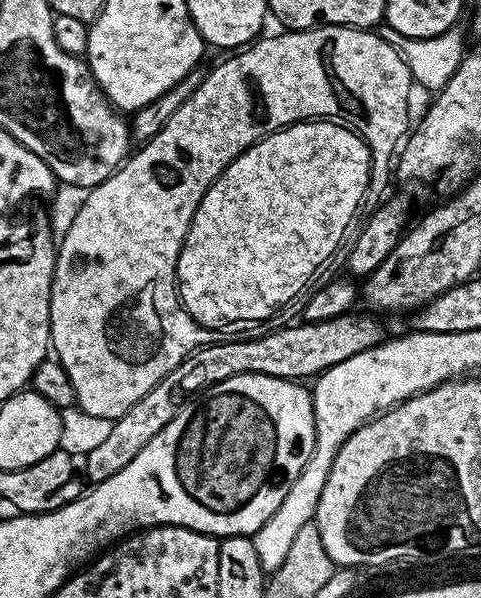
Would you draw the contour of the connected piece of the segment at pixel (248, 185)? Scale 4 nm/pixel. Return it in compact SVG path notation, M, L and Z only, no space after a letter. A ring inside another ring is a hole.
M331 120L331 128L331 142L323 152L337 148L339 162L305 166L305 160L311 158L307 154L315 148L305 148L305 122L294 122L248 146L209 186L177 257L177 293L181 305L200 326L218 328L228 322L261 322L271 317L312 280L313 273L344 240L357 205L367 198L369 146L356 130L340 121Z

